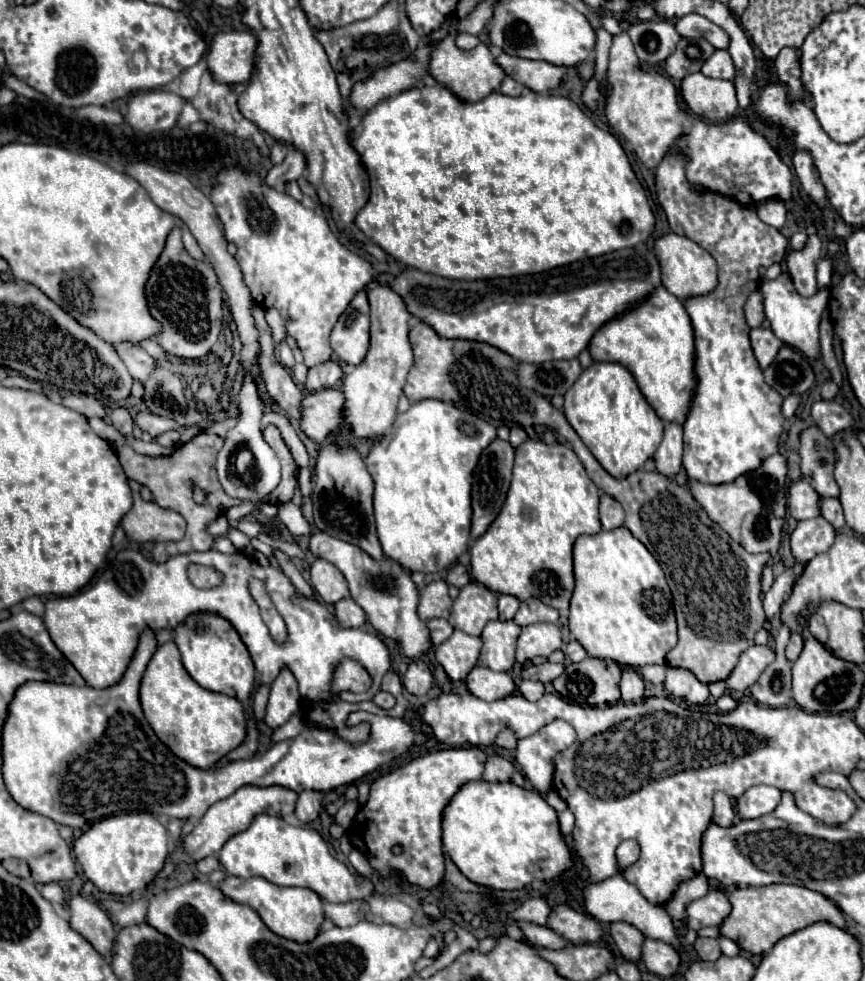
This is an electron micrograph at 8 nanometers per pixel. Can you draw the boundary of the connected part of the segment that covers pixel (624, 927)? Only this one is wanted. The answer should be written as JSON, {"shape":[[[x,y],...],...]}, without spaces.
{"shape":[[[616,921],[610,925],[610,933],[614,937],[614,943],[618,945],[620,953],[630,959],[630,961],[638,961],[640,959],[640,945],[644,941],[644,935],[630,923],[624,921]]]}

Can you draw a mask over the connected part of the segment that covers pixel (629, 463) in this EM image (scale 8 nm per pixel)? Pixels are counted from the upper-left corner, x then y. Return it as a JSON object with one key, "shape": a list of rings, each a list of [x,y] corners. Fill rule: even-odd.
{"shape":[[[592,363],[564,395],[564,415],[582,443],[616,479],[640,469],[662,441],[664,423],[620,363]]]}

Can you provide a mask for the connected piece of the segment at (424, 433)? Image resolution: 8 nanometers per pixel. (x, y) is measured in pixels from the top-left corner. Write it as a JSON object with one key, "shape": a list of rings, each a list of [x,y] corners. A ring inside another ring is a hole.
{"shape":[[[426,399],[410,405],[408,411],[398,413],[392,429],[372,445],[370,455],[366,457],[366,467],[376,485],[373,494],[376,529],[386,557],[398,561],[410,571],[436,573],[450,567],[466,551],[472,517],[472,469],[476,467],[482,449],[494,437],[494,425],[454,407],[452,403]]]}

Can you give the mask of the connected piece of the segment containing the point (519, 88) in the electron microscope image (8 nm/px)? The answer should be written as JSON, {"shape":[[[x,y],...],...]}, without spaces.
{"shape":[[[504,77],[502,85],[500,85],[500,93],[504,93],[504,95],[524,95],[526,91],[528,89],[522,83],[514,81],[512,77]]]}

